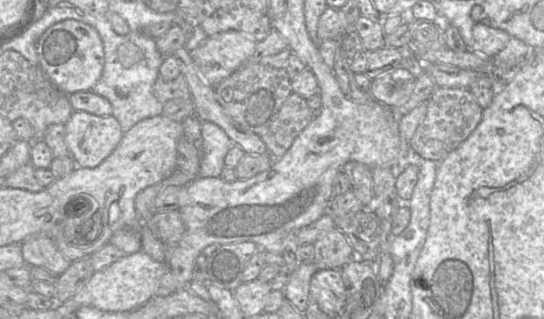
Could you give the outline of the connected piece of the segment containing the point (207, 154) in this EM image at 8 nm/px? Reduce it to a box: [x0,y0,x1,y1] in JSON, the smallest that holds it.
[198,121,234,177]

